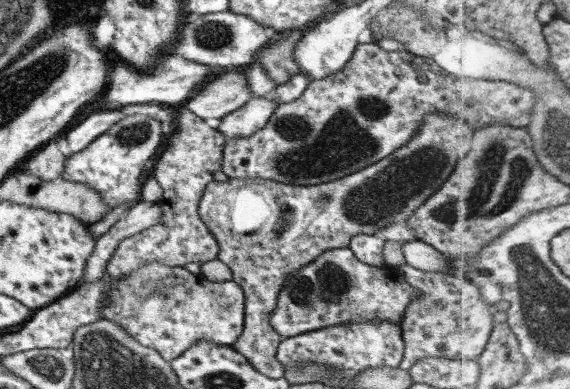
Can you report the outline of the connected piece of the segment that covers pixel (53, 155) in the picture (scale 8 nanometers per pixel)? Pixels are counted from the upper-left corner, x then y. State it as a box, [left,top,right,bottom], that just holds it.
[22,140,65,180]

